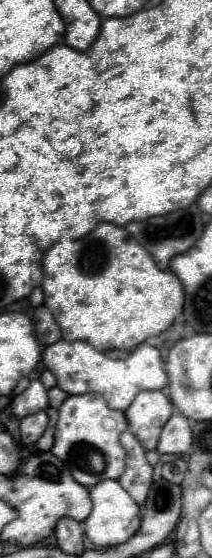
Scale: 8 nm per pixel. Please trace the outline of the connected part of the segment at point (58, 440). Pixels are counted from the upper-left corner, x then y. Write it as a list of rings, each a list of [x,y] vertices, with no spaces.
[[[101,394],[67,396],[59,408],[59,420],[55,426],[55,442],[51,454],[57,456],[81,486],[93,486],[101,480],[117,480],[125,470],[125,448],[119,444],[119,436],[127,430],[127,418],[121,410],[107,406]]]

